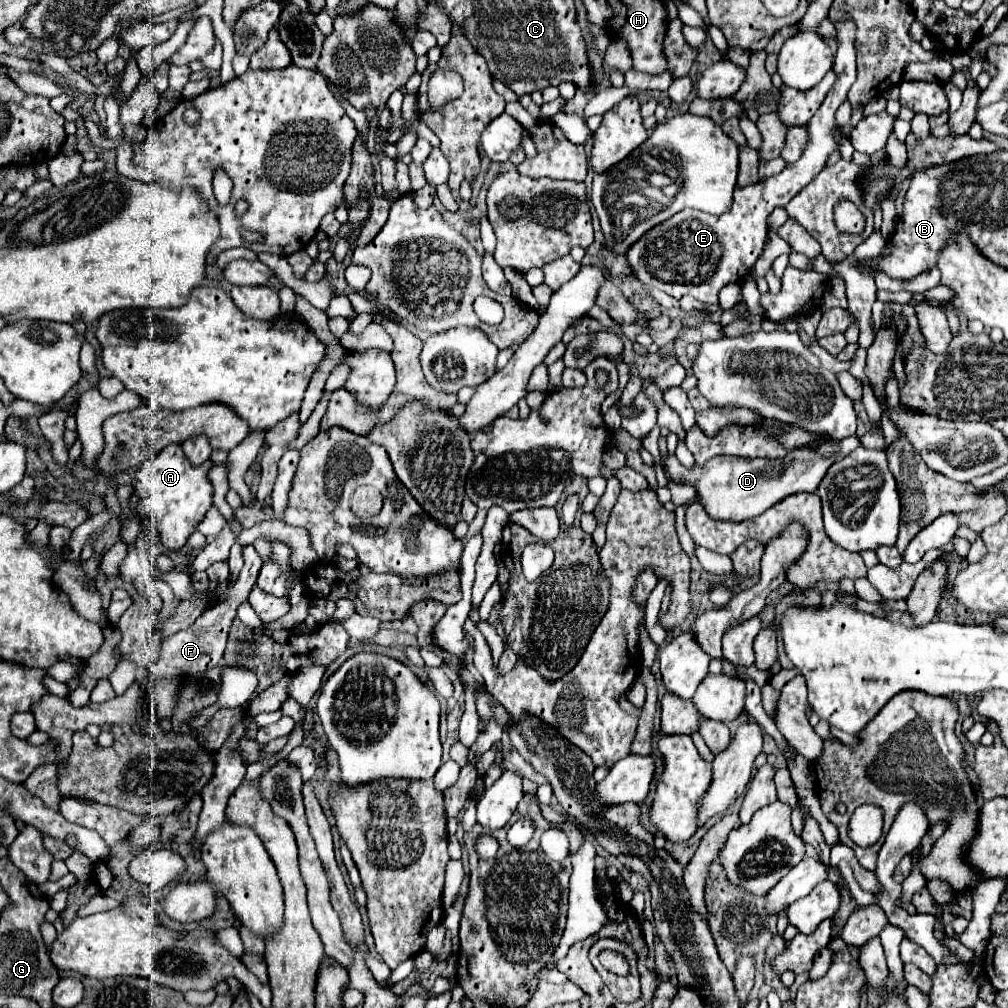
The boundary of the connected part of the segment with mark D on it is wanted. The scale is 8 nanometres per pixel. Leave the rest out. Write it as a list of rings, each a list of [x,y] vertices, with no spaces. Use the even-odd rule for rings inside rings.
[[[797,449],[797,453],[787,453],[787,457],[779,461],[713,457],[703,465],[695,463],[693,467],[683,467],[675,455],[667,455],[659,463],[673,483],[695,489],[695,497],[711,519],[737,523],[761,515],[789,495],[813,493],[833,461],[825,461],[821,457],[813,457],[813,453],[805,453],[805,449]]]

